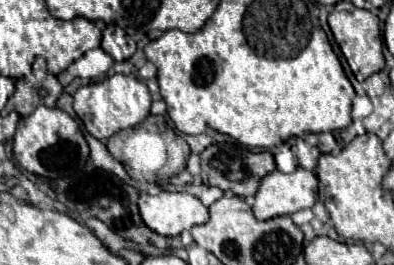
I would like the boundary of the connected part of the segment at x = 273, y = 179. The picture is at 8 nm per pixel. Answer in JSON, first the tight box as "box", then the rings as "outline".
{"box":[253,167,317,219],"outline":[[[297,167],[291,175],[273,171],[265,175],[255,195],[253,213],[257,219],[273,219],[313,207],[317,201],[317,175]]]}

